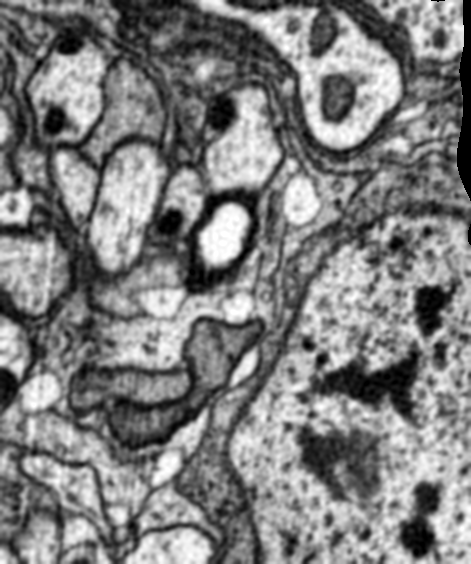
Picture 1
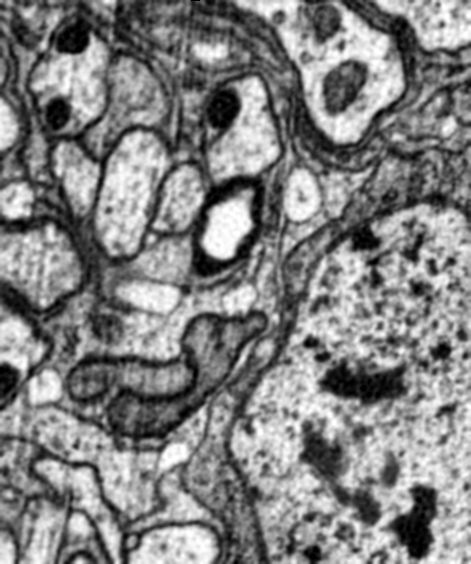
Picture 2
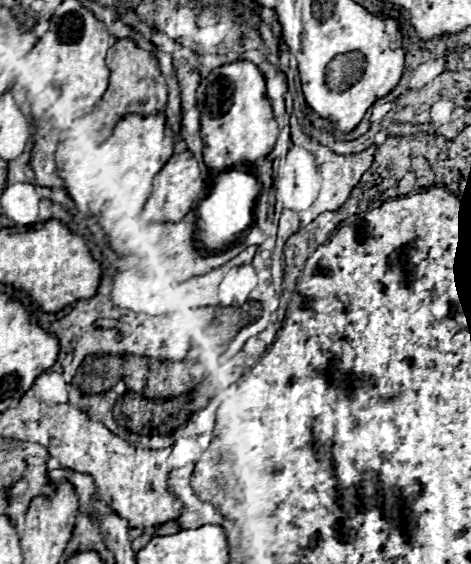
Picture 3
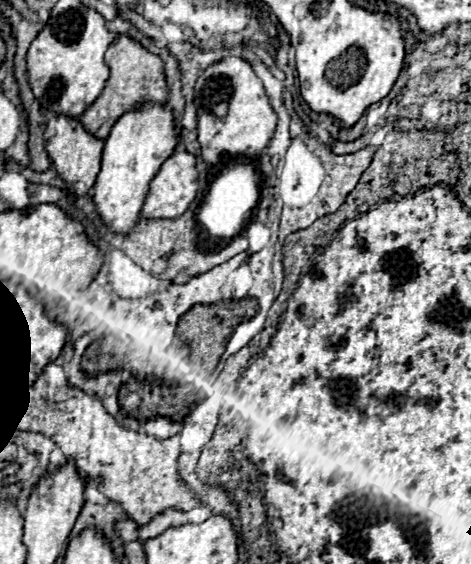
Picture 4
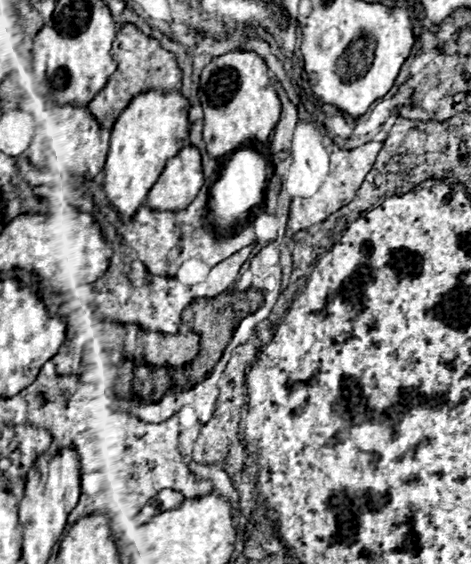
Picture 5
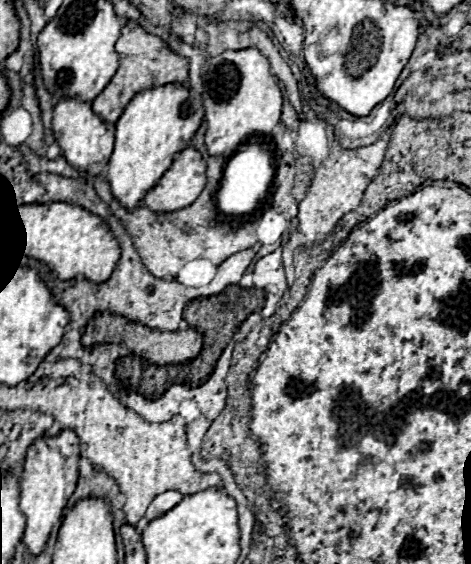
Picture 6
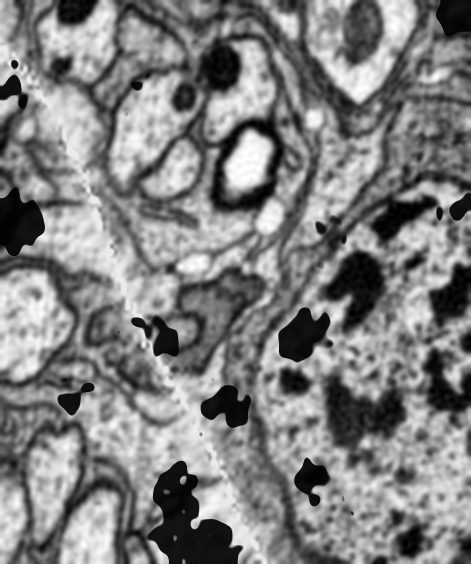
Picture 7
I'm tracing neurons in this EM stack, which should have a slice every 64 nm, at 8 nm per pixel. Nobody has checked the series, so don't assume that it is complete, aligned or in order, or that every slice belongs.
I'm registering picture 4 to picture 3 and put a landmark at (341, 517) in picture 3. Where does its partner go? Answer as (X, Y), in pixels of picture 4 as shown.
(351, 529)

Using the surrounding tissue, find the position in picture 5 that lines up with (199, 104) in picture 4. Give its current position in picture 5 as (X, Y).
(203, 103)

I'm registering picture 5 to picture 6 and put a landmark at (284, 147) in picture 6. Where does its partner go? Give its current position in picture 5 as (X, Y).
(282, 142)

